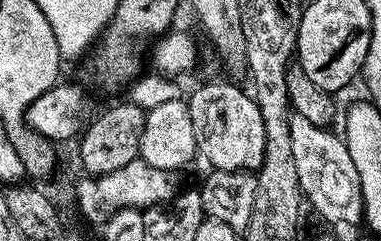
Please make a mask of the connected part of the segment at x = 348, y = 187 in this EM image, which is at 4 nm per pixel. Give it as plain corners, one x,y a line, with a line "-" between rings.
299,115
289,117
291,158
295,160
295,174
299,174
302,197
329,224
358,224
363,220
363,196
357,181
357,171
347,154
347,146
340,135
328,127
320,128

